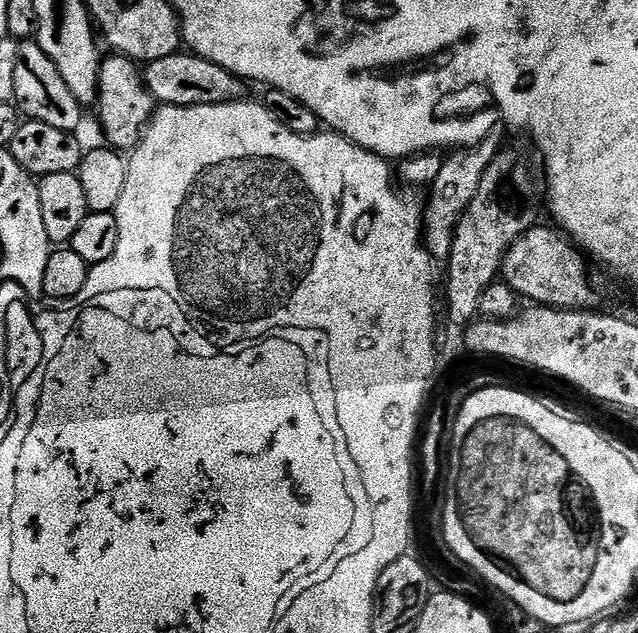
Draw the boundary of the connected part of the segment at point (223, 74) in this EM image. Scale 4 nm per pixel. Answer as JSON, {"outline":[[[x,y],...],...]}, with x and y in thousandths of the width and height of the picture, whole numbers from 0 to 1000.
{"outline":[[[279,79],[262,92],[232,96],[226,103],[224,118],[230,142],[241,160],[252,167],[337,167],[339,164],[370,164],[382,160],[386,128],[362,111],[310,88],[296,79]]]}

